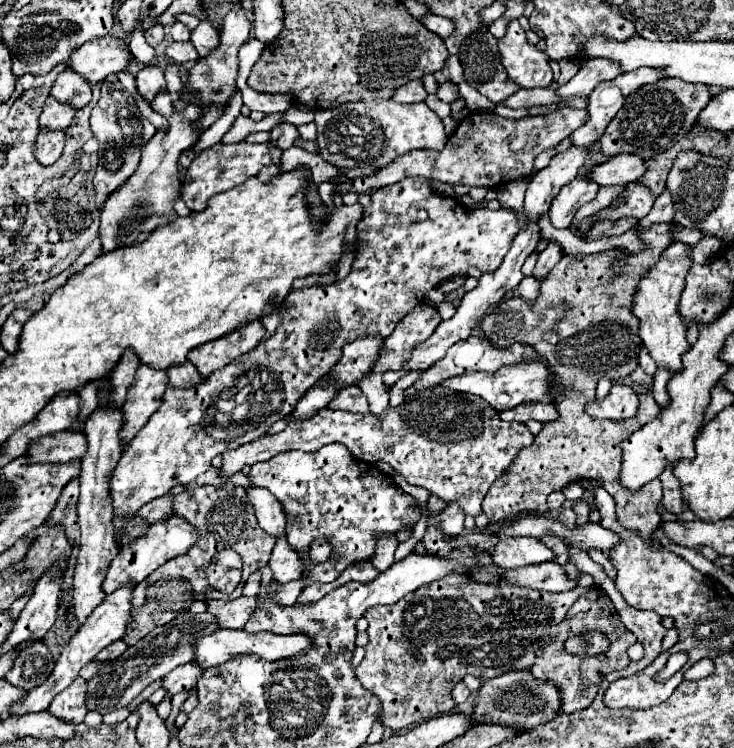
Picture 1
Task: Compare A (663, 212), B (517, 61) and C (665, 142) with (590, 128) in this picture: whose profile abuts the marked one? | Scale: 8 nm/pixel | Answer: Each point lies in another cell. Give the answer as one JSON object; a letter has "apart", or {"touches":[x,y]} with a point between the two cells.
{"A":"apart","B":"apart","C":{"touches":[623,104]}}

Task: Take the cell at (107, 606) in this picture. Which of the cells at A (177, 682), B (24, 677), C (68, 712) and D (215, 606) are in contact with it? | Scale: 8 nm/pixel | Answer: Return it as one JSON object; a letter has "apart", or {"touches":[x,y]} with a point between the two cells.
{"A":"apart","B":{"touches":[46,678]},"C":{"touches":[61,691]},"D":"apart"}

